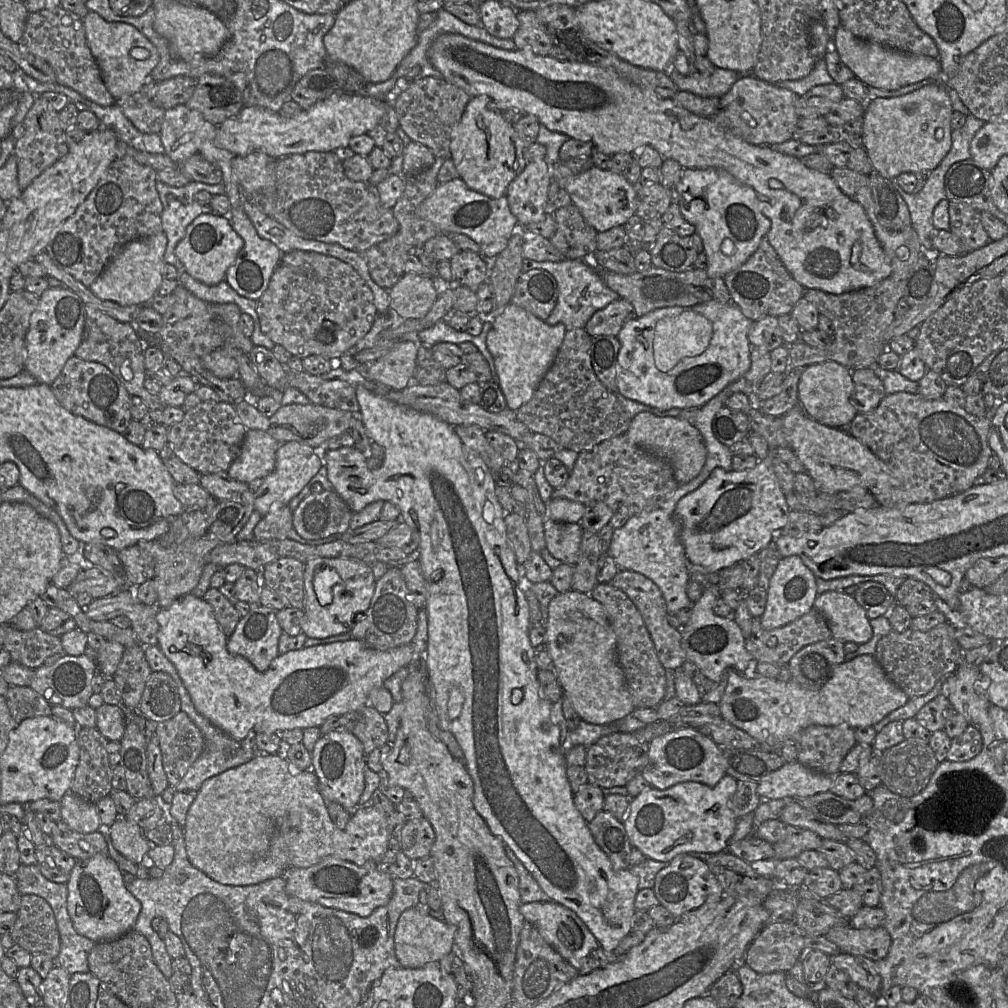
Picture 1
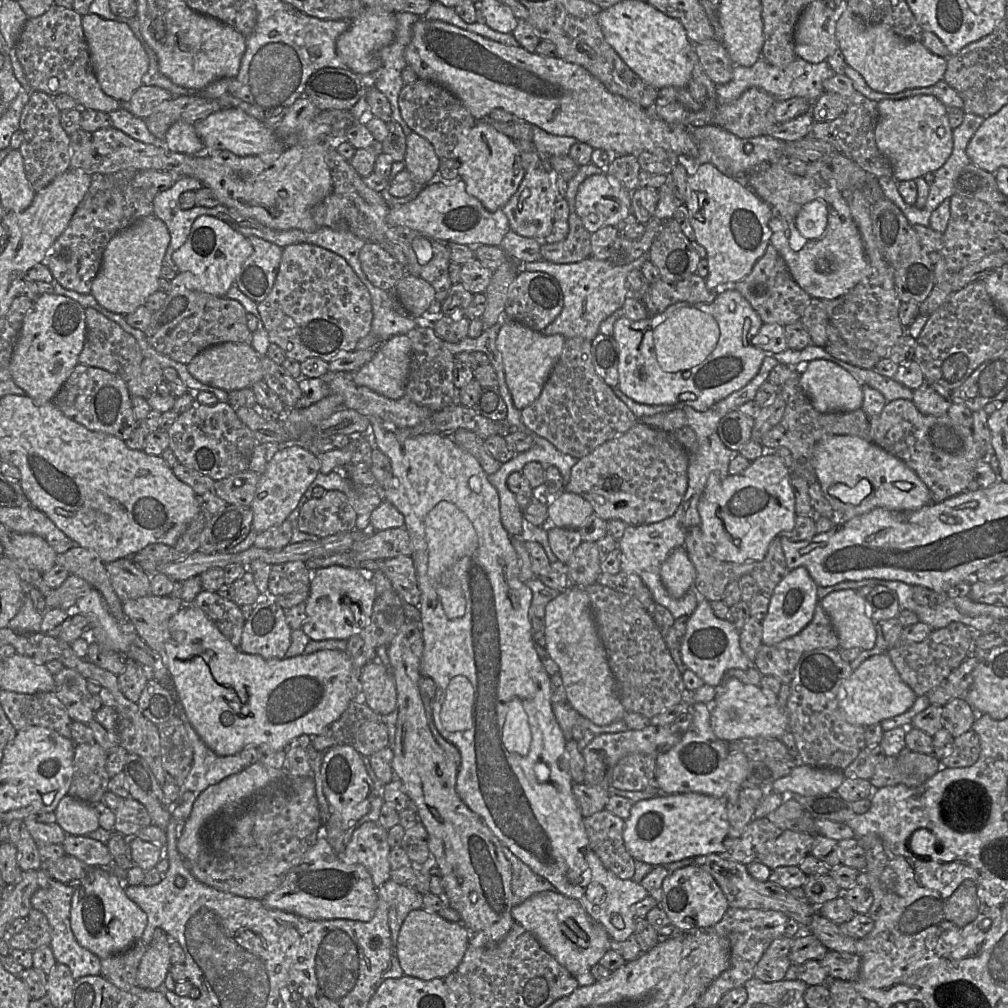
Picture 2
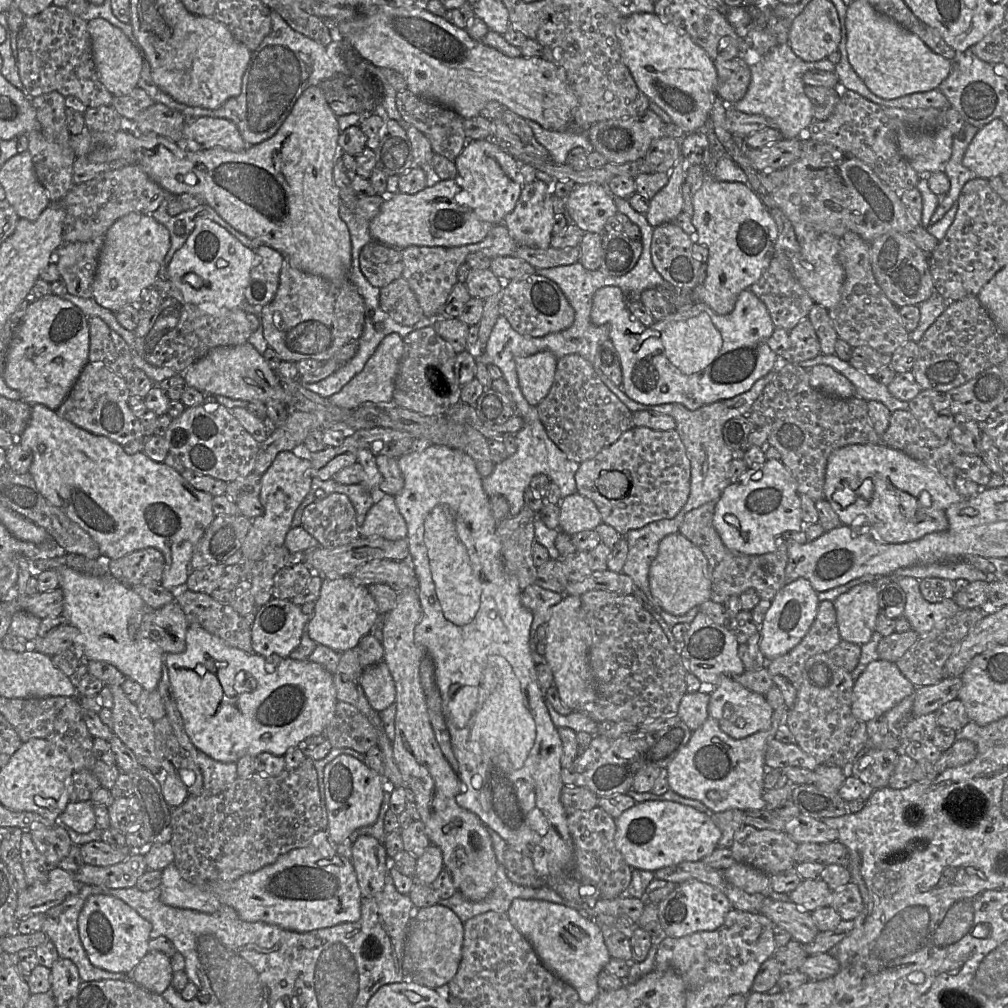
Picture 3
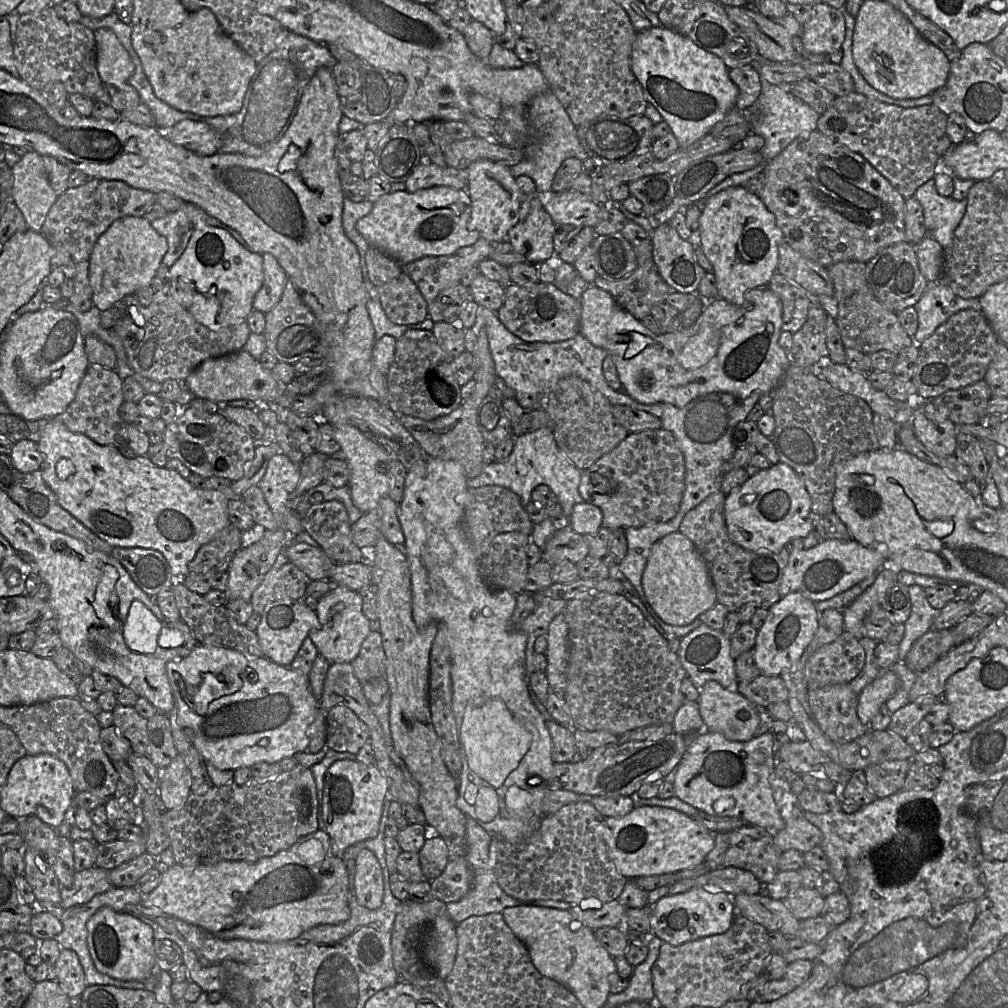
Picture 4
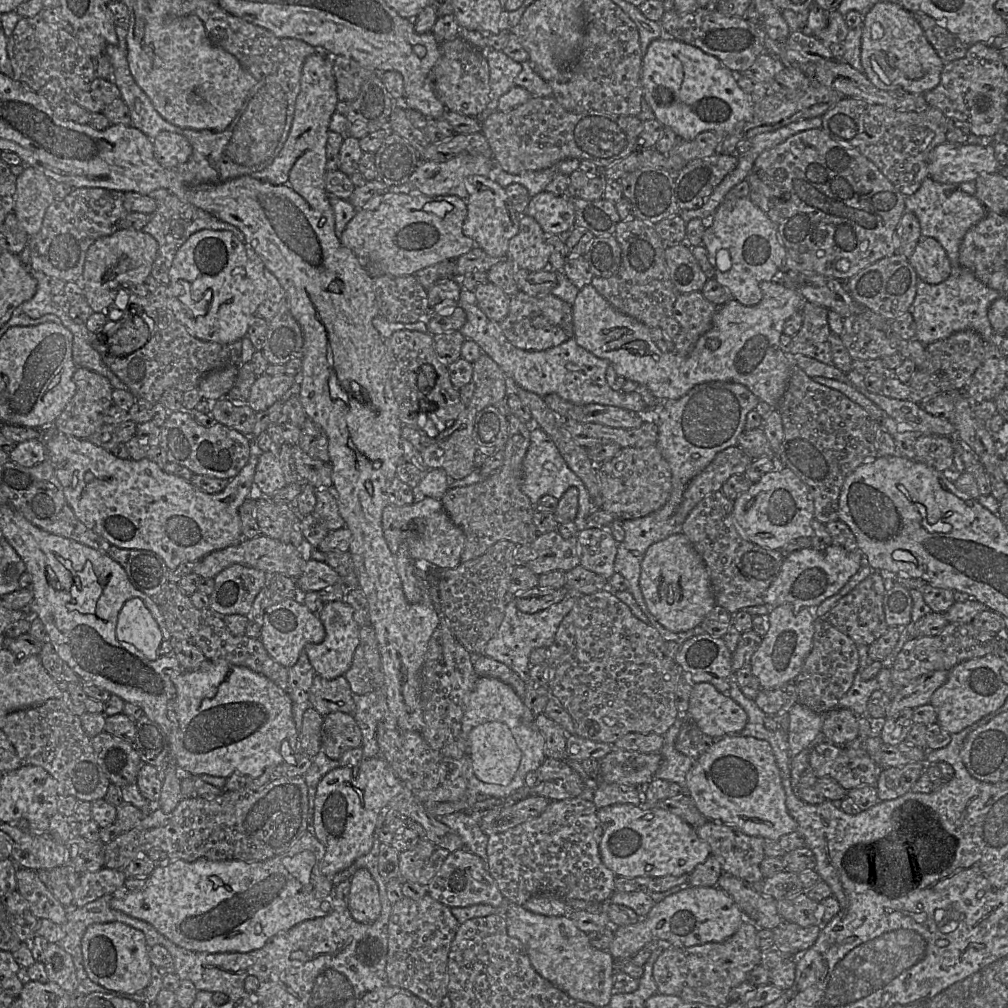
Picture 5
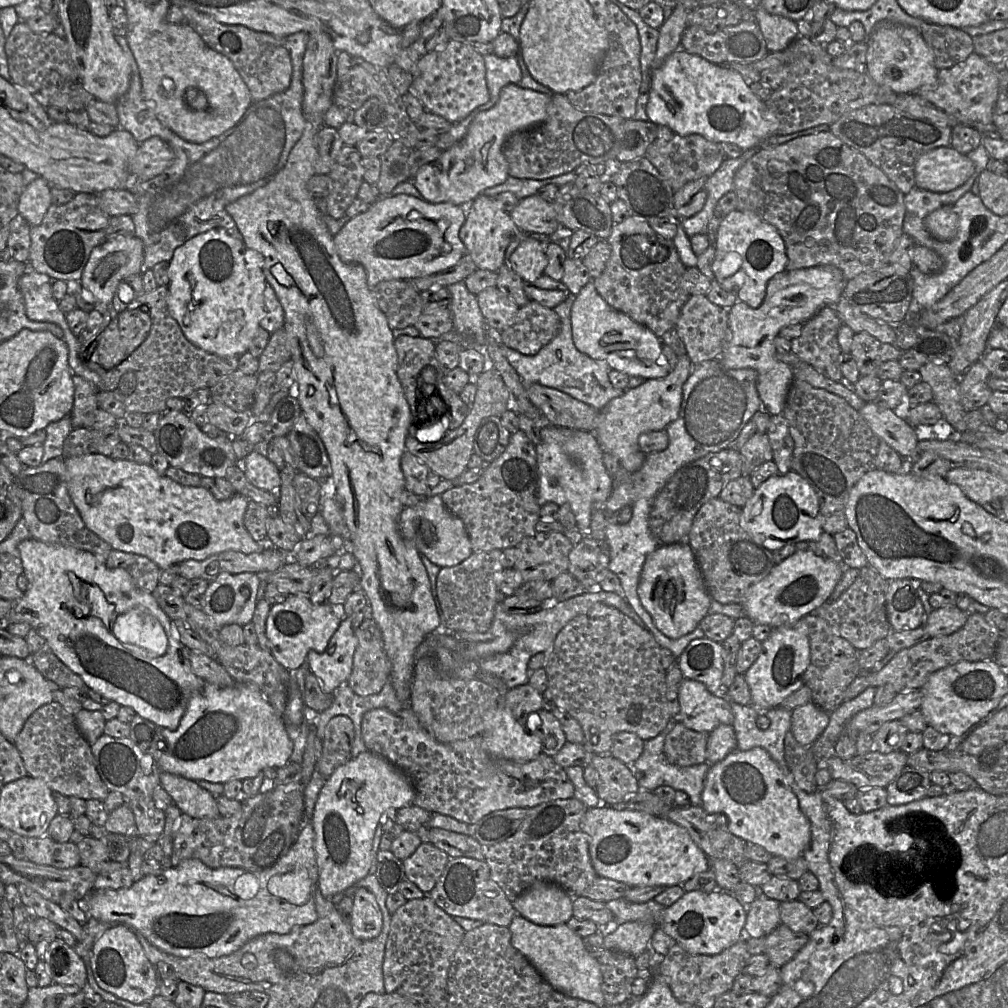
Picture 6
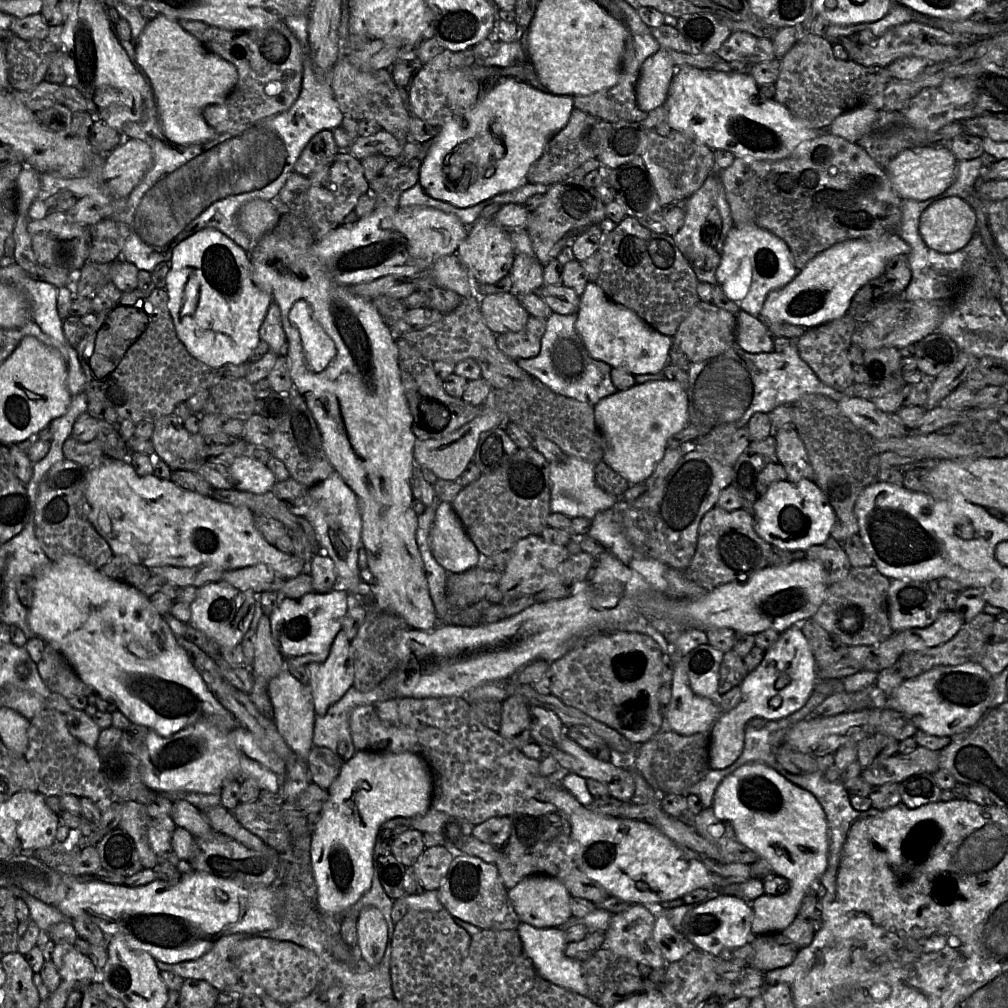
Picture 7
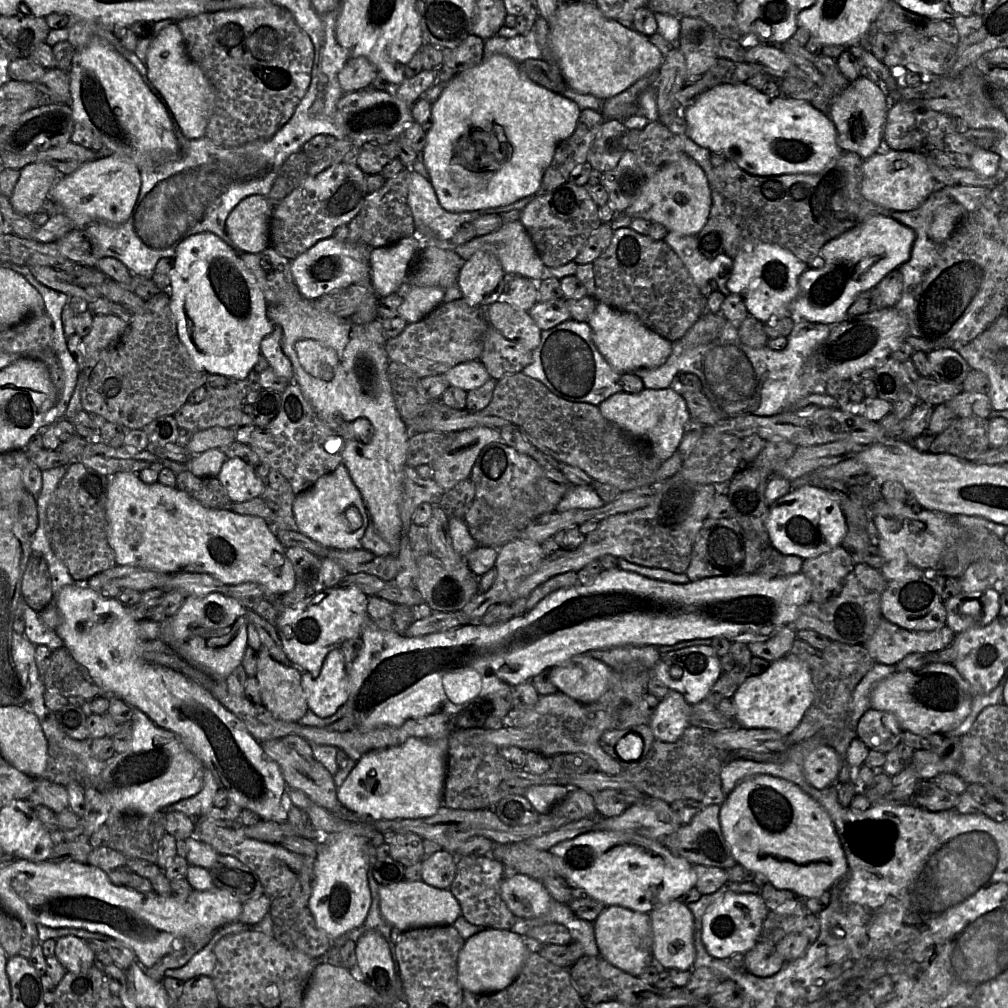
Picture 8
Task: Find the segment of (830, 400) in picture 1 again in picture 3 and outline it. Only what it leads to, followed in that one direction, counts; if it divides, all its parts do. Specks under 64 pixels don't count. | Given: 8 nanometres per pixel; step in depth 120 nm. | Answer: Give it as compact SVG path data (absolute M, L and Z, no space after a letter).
M815 365L809 370L810 385L828 395L848 399L855 396L854 385L828 365Z

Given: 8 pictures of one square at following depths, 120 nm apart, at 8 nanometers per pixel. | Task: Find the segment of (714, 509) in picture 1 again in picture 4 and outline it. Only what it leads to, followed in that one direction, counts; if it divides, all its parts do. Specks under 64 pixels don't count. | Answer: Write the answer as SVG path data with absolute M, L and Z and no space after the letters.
M779 462L760 470L725 499L725 522L733 542L751 551L779 553L793 539L804 539L811 531L811 497L804 481L787 464Z

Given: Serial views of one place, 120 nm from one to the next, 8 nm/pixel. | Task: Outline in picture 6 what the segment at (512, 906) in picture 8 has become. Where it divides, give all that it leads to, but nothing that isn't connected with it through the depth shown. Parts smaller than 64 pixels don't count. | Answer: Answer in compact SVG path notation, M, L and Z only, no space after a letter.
M537 881L523 891L512 905L521 916L538 925L567 923L573 916L573 897L565 888Z

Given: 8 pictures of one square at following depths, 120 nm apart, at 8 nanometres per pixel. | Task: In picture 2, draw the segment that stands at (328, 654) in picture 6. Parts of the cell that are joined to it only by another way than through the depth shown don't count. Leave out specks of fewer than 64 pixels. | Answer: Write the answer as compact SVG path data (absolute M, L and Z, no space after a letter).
M332 565L312 571L309 585L309 597L305 602L306 619L302 625L305 634L315 641L320 640L346 640L348 641L356 632L365 628L371 620L373 607L376 600L376 589L370 576L357 569Z

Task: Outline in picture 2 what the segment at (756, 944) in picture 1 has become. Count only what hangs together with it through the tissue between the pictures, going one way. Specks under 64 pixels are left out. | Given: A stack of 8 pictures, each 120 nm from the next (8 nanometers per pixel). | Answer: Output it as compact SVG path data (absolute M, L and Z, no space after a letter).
M785 935L775 939L762 955L754 971L754 977L772 983L785 979L785 974L791 966L789 953L793 938Z

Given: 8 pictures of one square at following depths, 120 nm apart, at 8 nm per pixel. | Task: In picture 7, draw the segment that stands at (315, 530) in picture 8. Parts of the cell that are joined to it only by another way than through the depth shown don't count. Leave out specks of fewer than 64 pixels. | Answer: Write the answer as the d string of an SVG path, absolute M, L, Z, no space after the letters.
M335 471L323 482L309 489L312 505L305 518L314 529L318 546L333 561L339 578L359 576L358 550L362 517L357 496Z

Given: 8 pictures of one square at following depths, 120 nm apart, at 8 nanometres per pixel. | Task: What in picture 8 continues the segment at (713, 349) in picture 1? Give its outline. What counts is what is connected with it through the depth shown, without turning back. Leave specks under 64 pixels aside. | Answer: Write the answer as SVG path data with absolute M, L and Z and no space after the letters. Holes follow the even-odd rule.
M890 214L875 215L826 243L813 263L800 275L799 293L789 305L790 317L812 323L844 321L856 297L876 286L889 272L900 268L911 256L915 231ZM597 302L595 311L587 321L593 342L611 367L626 373L639 368L656 368L669 357L673 343L647 328L632 313L622 312Z

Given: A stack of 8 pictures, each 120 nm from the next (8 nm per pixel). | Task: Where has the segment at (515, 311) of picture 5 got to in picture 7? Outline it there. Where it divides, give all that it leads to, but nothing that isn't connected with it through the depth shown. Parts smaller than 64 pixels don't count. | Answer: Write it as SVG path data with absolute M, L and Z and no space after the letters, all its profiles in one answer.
M530 316L521 331L496 335L496 344L513 361L534 358L540 352L545 328L546 319Z

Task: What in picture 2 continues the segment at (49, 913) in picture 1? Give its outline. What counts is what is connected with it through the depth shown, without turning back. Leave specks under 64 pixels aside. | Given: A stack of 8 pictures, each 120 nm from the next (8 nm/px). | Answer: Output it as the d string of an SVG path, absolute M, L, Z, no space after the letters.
M32 908L24 928L7 938L11 949L34 951L42 946L50 946L51 927L46 916L41 911Z

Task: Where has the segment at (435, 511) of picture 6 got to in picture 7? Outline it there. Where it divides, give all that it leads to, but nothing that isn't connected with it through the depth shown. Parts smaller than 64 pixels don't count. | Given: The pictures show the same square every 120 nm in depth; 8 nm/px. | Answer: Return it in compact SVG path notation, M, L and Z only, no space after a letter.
M440 502L436 509L429 546L435 560L448 573L463 573L475 568L481 557L448 502Z

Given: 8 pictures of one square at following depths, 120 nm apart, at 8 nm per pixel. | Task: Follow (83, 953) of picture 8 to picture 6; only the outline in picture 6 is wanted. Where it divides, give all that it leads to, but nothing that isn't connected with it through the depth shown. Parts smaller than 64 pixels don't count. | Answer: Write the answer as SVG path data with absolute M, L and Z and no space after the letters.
M56 939L50 942L44 960L50 969L50 976L54 983L77 986L83 991L87 982L86 967L72 947Z

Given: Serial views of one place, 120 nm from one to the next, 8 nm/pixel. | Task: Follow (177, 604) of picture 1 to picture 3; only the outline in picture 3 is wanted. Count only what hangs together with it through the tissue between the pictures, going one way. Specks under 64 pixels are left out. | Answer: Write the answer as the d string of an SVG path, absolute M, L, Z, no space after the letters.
M189 625L185 651L167 654L165 665L192 743L224 763L263 752L284 756L306 738L324 734L338 702L333 674L320 664L291 658L273 663L233 648L198 625Z

